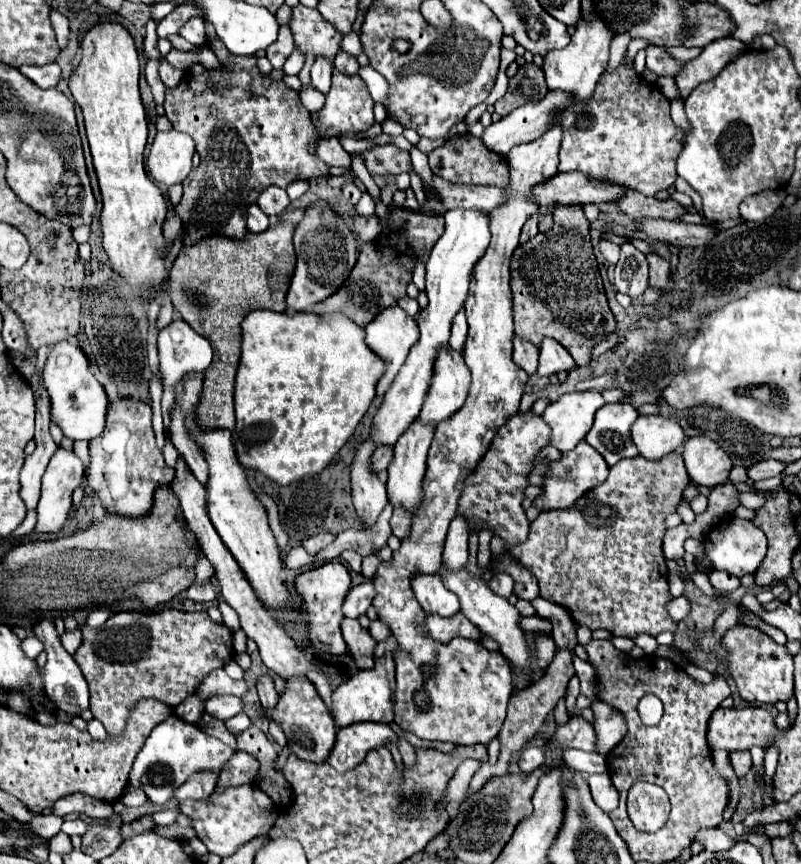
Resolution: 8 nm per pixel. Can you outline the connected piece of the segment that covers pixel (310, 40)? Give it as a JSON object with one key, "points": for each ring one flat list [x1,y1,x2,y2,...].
{"points":[[296,5,292,9,290,31,294,35,294,45,302,55,312,53,314,57,334,59,340,49,342,35,322,19,316,9]]}

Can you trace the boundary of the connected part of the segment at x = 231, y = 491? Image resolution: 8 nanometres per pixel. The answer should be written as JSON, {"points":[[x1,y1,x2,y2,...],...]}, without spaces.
{"points":[[200,373,198,375,188,375,182,381,182,399,176,399,176,403,182,407,182,411,186,415,186,425,190,429,192,439,200,447,204,447,204,455,206,455,206,461,208,461,208,467,210,467,210,479,208,479,208,485,206,485,208,515,210,515,218,535,222,537,224,545,230,549,230,553,234,555,238,565,242,565,248,581,252,583,252,587,256,591,256,595,264,601,264,605,270,611,274,611,280,603,290,599,286,585,278,579,278,575,282,571,282,559,280,559,280,553,278,553,278,545,276,545,276,539,270,531,266,509,256,499,256,495,252,493,242,465,238,465,238,459,236,459,234,447,232,447,230,431,216,429,216,431,204,433,196,427,194,409,196,409,198,399,200,399,202,379,204,377]]}

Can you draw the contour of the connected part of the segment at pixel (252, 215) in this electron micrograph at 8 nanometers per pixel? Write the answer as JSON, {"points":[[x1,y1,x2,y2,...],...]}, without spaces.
{"points":[[250,205,248,207,248,231,250,233,262,233,268,229,268,215,262,213,262,209,258,205]]}

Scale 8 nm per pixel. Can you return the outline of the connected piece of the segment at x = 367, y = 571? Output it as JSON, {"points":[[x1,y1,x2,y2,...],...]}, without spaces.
{"points":[[376,555,363,557,362,560,362,575,370,580,374,579,376,569,381,563,381,560]]}

